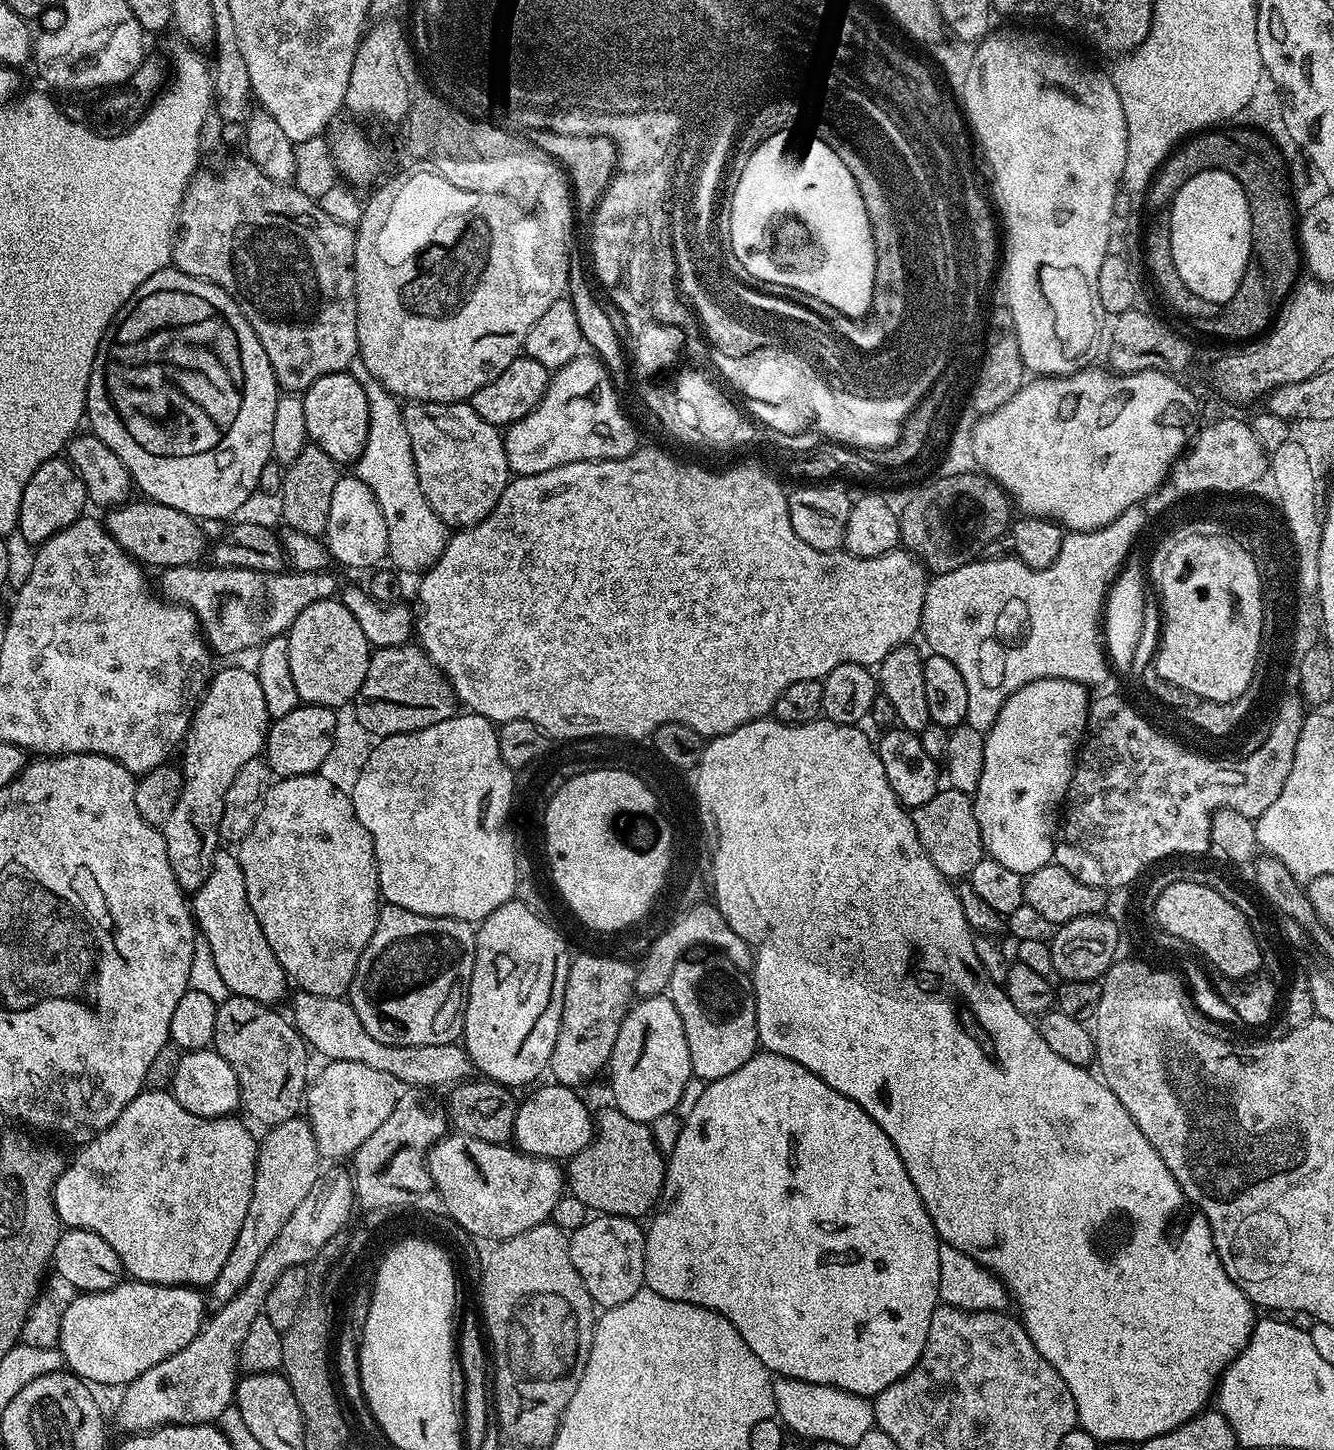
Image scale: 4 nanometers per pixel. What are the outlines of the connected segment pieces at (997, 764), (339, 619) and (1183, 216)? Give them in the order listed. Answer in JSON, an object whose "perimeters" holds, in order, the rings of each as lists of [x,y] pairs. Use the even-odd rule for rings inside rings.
{"perimeters":[[[[1042,678],[1030,682],[1006,698],[994,726],[985,735],[982,778],[978,778],[972,801],[974,818],[981,831],[985,853],[1019,876],[1026,878],[1034,874],[1034,870],[1042,870],[1042,866],[1053,863],[1058,817],[1088,727],[1088,692],[1085,685],[1066,678]]],[[[333,598],[314,602],[314,606],[306,606],[306,610],[294,618],[286,635],[290,646],[290,674],[294,678],[294,686],[298,686],[301,701],[333,710],[340,710],[343,704],[351,705],[360,693],[362,682],[366,682],[366,666],[370,666],[370,645],[366,634],[362,634],[362,626],[358,626],[354,614],[346,610],[344,603]]],[[[1214,167],[1194,174],[1178,190],[1167,217],[1170,250],[1179,277],[1198,298],[1226,305],[1234,298],[1253,259],[1250,206],[1238,178]]]]}

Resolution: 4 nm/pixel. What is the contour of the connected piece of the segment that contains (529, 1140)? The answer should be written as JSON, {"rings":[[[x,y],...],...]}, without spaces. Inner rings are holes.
{"rings":[[[555,1082],[541,1083],[537,1092],[519,1101],[514,1122],[514,1144],[528,1156],[542,1156],[545,1160],[563,1161],[576,1156],[594,1135],[594,1116],[588,1113],[581,1093]]]}

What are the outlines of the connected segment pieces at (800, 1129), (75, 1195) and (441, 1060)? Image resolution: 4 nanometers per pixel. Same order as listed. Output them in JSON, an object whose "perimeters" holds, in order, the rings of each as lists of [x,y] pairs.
{"perimeters":[[[[763,1050],[757,1051],[756,1055],[750,1058],[750,1062],[746,1062],[741,1068],[734,1070],[734,1074],[726,1074],[726,1078],[707,1081],[702,1098],[698,1099],[694,1110],[688,1116],[683,1117],[682,1121],[677,1145],[674,1146],[672,1154],[666,1160],[664,1190],[660,1193],[659,1205],[651,1217],[652,1225],[647,1225],[646,1228],[644,1238],[646,1242],[646,1266],[644,1267],[646,1287],[651,1292],[662,1294],[662,1298],[697,1304],[725,1316],[734,1326],[734,1330],[738,1330],[738,1334],[742,1334],[742,1342],[746,1342],[746,1346],[750,1346],[750,1350],[754,1350],[754,1354],[758,1354],[758,1358],[762,1358],[768,1371],[777,1377],[789,1376],[802,1382],[829,1384],[835,1388],[846,1390],[850,1394],[869,1398],[876,1397],[882,1390],[886,1390],[888,1386],[901,1380],[918,1362],[918,1358],[926,1346],[926,1338],[930,1334],[930,1318],[941,1303],[940,1287],[938,1286],[938,1250],[942,1241],[936,1235],[934,1222],[930,1218],[914,1182],[910,1182],[910,1174],[906,1174],[902,1158],[898,1158],[898,1150],[894,1150],[894,1142],[890,1142],[890,1138],[886,1138],[882,1126],[878,1126],[878,1122],[874,1122],[874,1118],[870,1118],[870,1114],[866,1114],[866,1110],[862,1110],[862,1106],[858,1106],[850,1098],[838,1094],[838,1090],[826,1086],[826,1082],[822,1082],[822,1078],[818,1078],[810,1070],[806,1070],[806,1066],[802,1066],[790,1058],[782,1058],[778,1054]]],[[[171,1091],[141,1092],[126,1106],[126,1110],[122,1110],[120,1117],[110,1127],[102,1130],[93,1140],[83,1145],[77,1151],[80,1153],[73,1160],[71,1157],[64,1173],[58,1178],[52,1191],[52,1201],[61,1225],[65,1229],[90,1230],[106,1238],[106,1242],[114,1246],[114,1254],[118,1254],[125,1273],[133,1280],[141,1280],[147,1284],[211,1285],[214,1274],[220,1272],[226,1258],[230,1258],[230,1250],[234,1250],[234,1242],[238,1242],[238,1230],[242,1230],[242,1218],[246,1218],[246,1210],[254,1194],[258,1140],[257,1137],[252,1137],[251,1130],[242,1121],[236,1119],[235,1115],[220,1116],[214,1120],[198,1118],[198,1114],[190,1114],[190,1110],[182,1110],[182,1106],[178,1106],[178,1102],[172,1097]]],[[[297,991],[295,995],[291,997],[293,1000],[290,1019],[309,1049],[315,1055],[317,1052],[318,1055],[324,1056],[325,1061],[362,1062],[362,1066],[371,1066],[374,1070],[382,1070],[382,1074],[390,1074],[390,1078],[394,1078],[401,1086],[408,1087],[409,1084],[412,1087],[409,1089],[412,1090],[436,1090],[432,1088],[444,1087],[447,1089],[467,1081],[473,1075],[472,1059],[468,1057],[463,1043],[394,1046],[378,1042],[378,1038],[370,1038],[370,1034],[366,1034],[366,1026],[362,1026],[358,1014],[354,1014],[347,999],[301,991]]]]}

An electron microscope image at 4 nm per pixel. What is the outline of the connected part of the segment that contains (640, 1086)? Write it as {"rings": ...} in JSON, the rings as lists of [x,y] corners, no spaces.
{"rings":[[[667,995],[637,999],[628,1009],[618,1038],[614,1038],[607,1071],[612,1072],[611,1103],[626,1114],[626,1118],[650,1125],[662,1115],[677,1111],[686,1082],[693,1074],[686,1030],[682,1018],[678,1018],[678,1010],[674,1010],[674,1002]]]}

